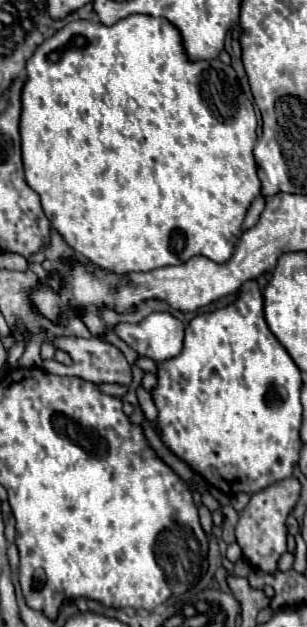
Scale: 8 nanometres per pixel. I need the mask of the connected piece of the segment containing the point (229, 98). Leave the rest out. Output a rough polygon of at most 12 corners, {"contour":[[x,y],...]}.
{"contour":[[165,18],[27,62],[25,180],[127,276],[227,262],[257,118]]}

